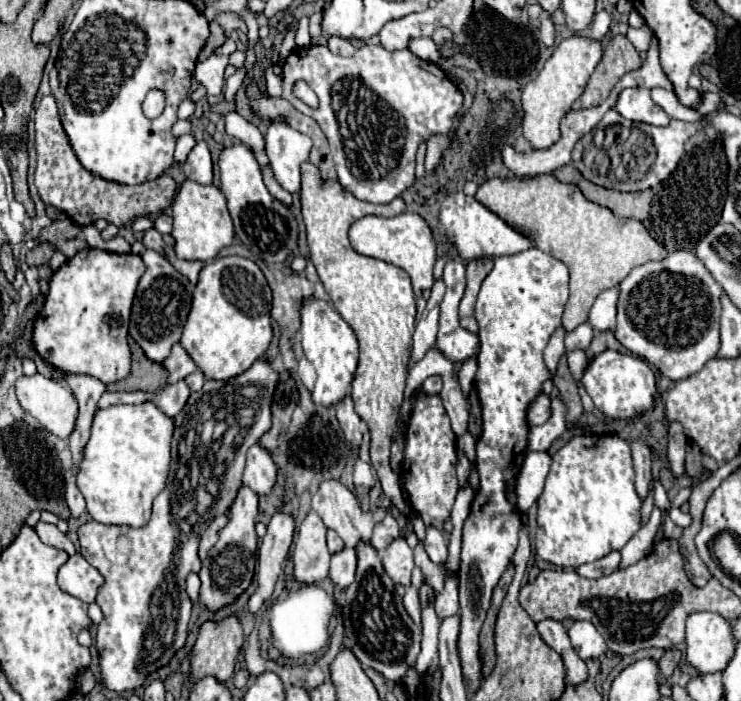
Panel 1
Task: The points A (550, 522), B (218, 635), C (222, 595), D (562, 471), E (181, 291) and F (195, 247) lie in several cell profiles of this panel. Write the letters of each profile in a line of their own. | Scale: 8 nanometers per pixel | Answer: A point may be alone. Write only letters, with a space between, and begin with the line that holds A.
A D
B
C
E
F

